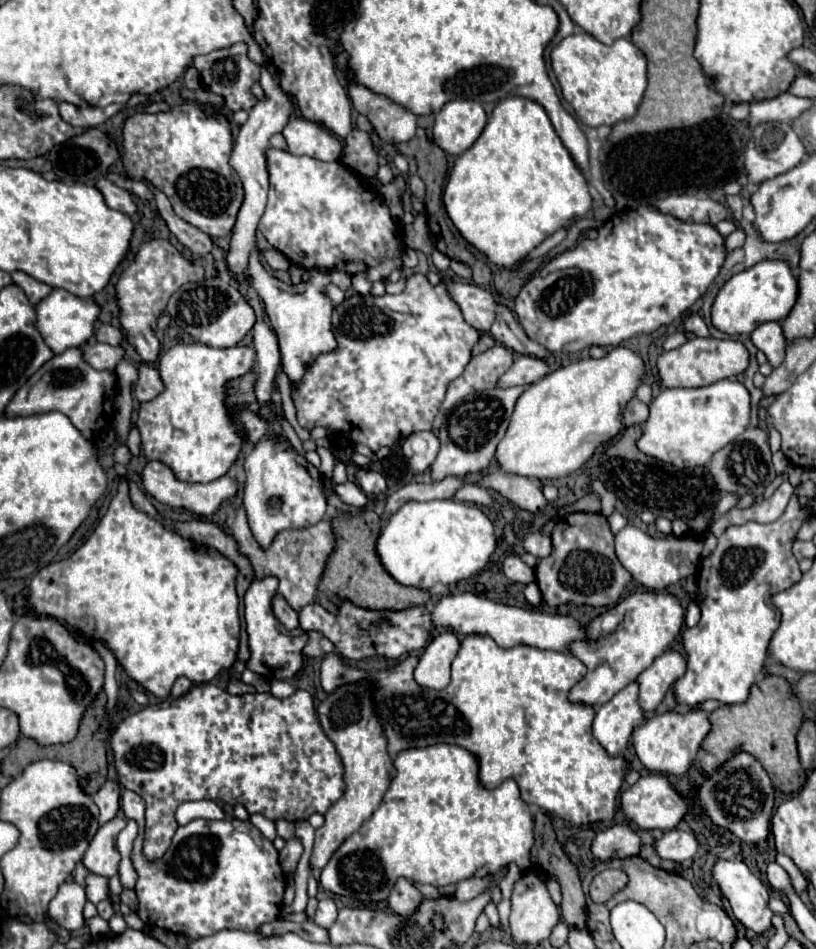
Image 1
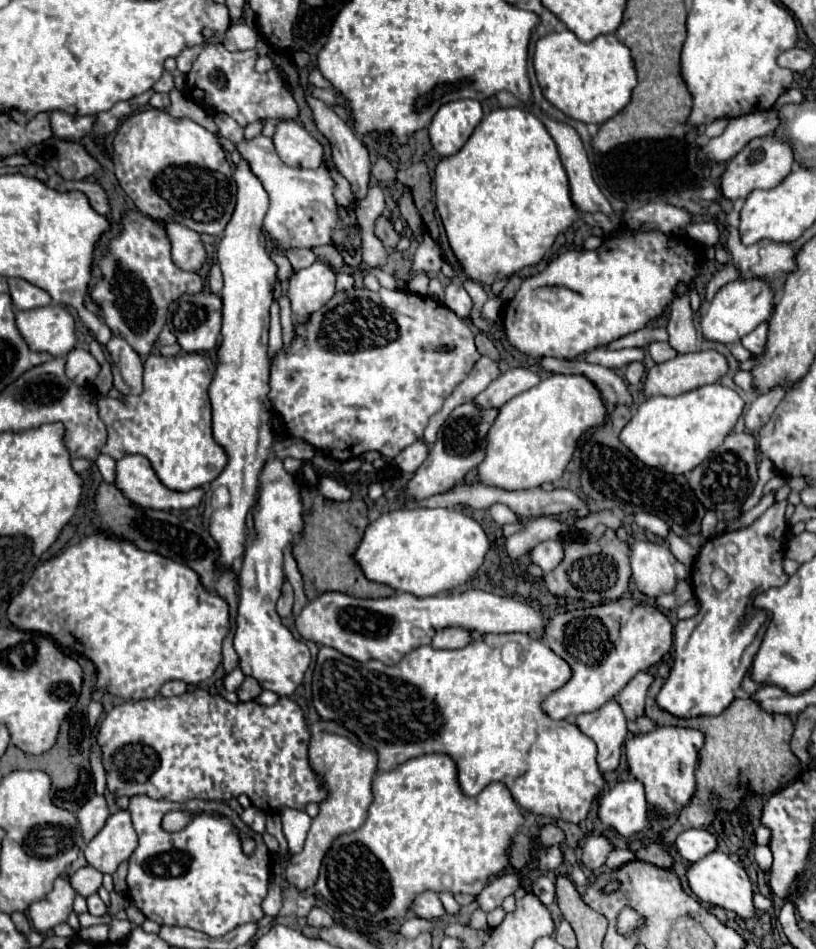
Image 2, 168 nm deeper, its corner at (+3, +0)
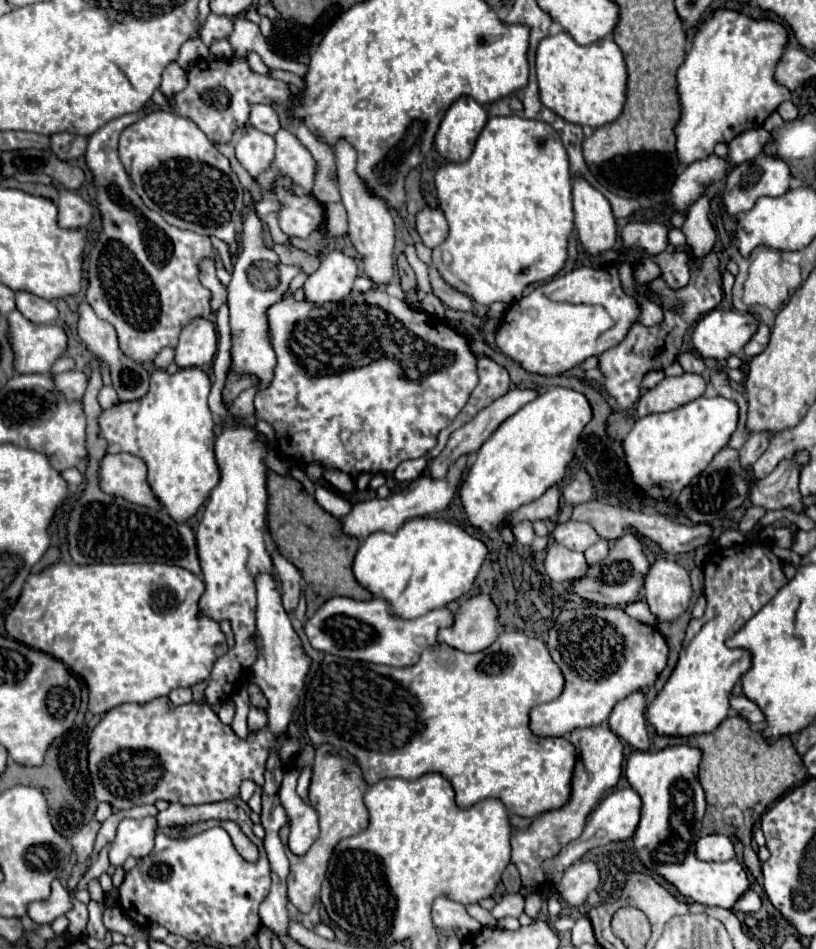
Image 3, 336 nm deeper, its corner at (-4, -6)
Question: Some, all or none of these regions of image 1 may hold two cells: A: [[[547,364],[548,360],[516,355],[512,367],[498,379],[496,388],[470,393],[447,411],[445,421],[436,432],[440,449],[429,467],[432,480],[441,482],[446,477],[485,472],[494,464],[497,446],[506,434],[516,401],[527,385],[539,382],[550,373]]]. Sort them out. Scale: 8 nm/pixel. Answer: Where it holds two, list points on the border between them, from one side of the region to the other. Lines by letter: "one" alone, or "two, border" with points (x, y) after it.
A: two, border (526, 385), (514, 385), (505, 388), (497, 387)

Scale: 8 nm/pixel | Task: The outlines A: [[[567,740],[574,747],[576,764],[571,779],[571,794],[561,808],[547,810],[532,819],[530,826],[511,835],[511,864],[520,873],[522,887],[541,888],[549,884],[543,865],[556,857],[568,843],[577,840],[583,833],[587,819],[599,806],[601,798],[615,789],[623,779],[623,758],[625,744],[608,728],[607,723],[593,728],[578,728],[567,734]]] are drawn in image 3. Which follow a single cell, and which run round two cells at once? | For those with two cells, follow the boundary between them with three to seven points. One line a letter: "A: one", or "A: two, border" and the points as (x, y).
A: one

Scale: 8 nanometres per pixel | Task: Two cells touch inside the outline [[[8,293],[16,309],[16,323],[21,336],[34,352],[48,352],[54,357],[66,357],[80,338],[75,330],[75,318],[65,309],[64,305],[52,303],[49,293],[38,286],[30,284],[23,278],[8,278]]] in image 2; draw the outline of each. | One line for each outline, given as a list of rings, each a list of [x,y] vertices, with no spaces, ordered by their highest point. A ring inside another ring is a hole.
[[[8,278],[8,293],[12,298],[13,307],[16,311],[37,309],[52,303],[49,293],[38,286],[30,284],[23,278]]]
[[[49,303],[37,309],[16,311],[16,323],[29,349],[34,352],[66,357],[79,344],[75,318],[64,305]]]

